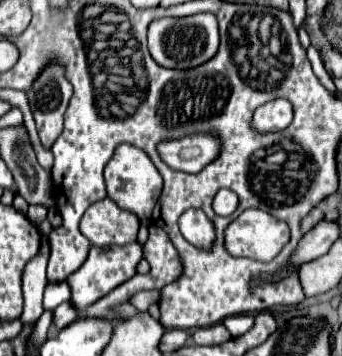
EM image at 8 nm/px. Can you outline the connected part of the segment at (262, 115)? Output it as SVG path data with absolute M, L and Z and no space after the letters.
M275 99L265 105L261 105L255 111L253 123L259 127L259 131L281 131L285 125L289 125L293 119L293 107L287 99Z

